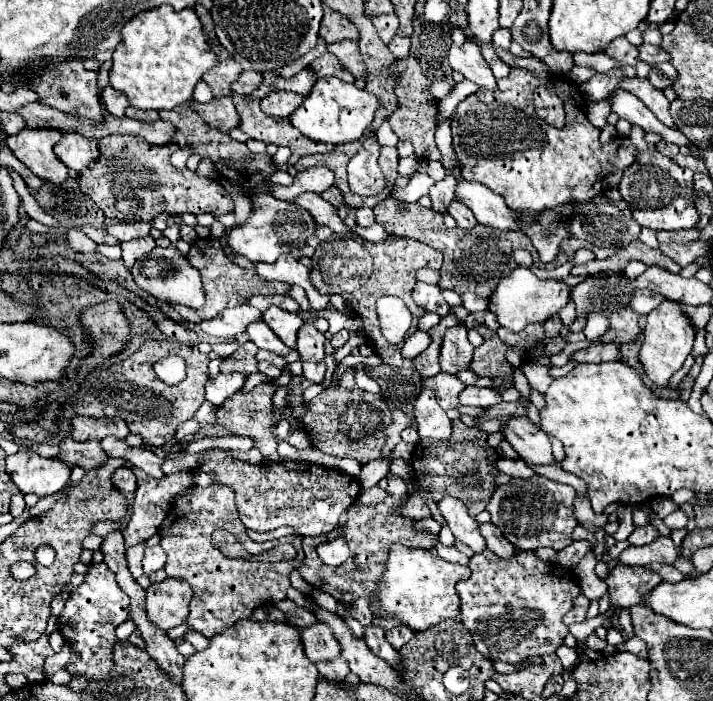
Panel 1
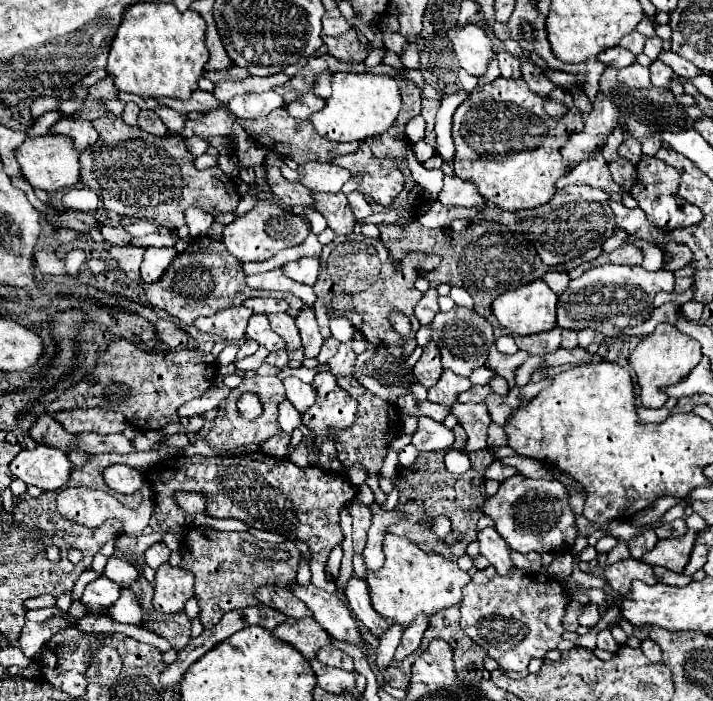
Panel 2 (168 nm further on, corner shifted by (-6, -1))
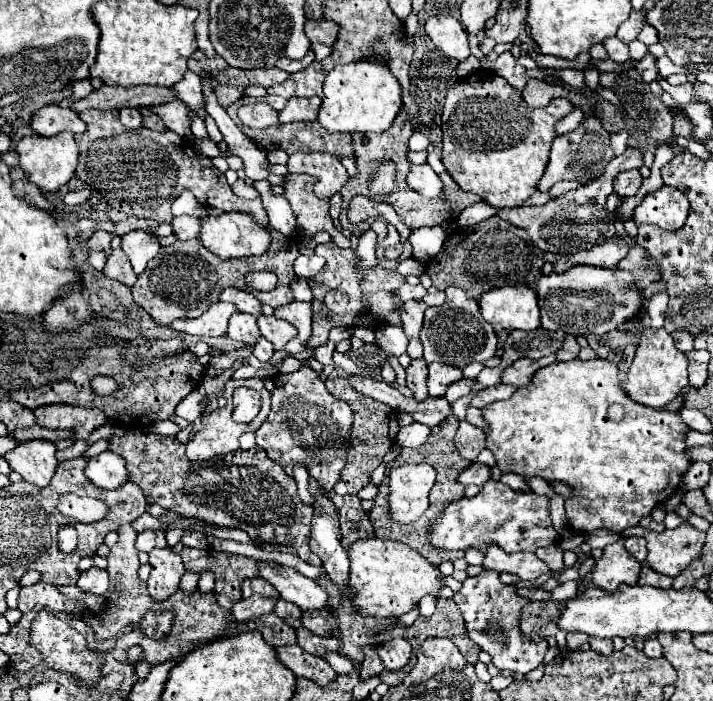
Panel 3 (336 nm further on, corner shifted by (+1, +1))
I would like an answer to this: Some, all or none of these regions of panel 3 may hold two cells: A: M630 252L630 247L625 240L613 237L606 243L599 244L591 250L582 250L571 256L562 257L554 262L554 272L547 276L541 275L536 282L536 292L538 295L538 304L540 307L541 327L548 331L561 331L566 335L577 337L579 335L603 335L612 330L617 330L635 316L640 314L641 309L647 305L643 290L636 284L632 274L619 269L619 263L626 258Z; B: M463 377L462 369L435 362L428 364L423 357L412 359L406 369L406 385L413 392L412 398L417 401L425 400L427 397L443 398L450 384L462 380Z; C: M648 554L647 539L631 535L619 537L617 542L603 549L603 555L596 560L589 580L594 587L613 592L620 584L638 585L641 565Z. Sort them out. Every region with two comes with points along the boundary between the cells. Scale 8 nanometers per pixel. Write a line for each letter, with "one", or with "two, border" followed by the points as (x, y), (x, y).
A: two, border (618, 267), (578, 264), (572, 265), (560, 273), (554, 271)
B: two, border (428, 364), (426, 379), (428, 396)
C: two, border (626, 538), (623, 542), (625, 550), (641, 563)

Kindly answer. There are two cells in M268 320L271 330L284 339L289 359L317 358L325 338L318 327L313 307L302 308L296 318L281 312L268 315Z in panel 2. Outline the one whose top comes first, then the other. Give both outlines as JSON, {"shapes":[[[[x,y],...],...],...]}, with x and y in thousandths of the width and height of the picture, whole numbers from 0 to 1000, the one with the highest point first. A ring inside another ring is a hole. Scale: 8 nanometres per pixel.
{"shapes":[[[[424,439],[414,454],[414,461],[422,479],[428,511],[445,511],[456,482],[446,466],[440,439]]],[[[401,445],[376,449],[379,468],[400,486],[400,501],[408,514],[425,515],[428,501],[424,495],[422,479],[414,461],[414,454]]]]}

